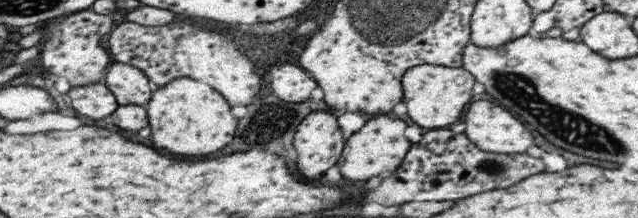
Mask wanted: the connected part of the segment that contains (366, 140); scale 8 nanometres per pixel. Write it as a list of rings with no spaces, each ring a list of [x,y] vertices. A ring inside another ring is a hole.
[[[378,115],[378,117],[368,119],[356,133],[352,133],[346,139],[342,155],[335,165],[338,165],[340,175],[344,179],[366,181],[384,171],[396,171],[408,149],[410,149],[410,143],[404,137],[404,121],[394,119],[390,115]]]

